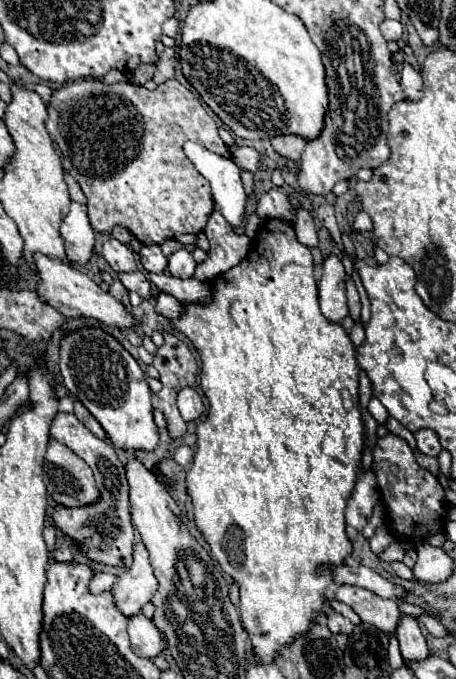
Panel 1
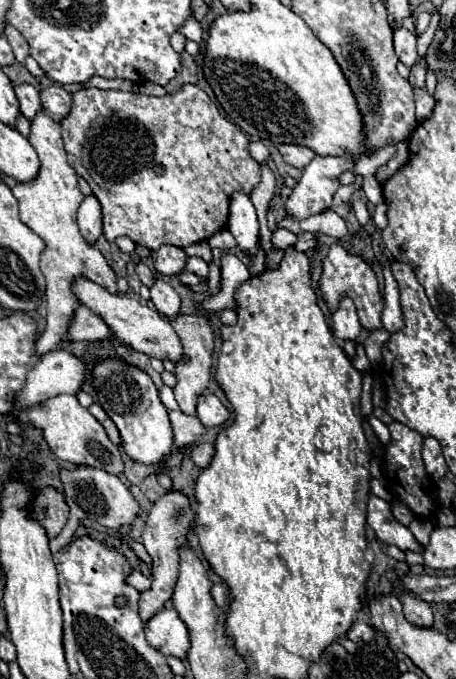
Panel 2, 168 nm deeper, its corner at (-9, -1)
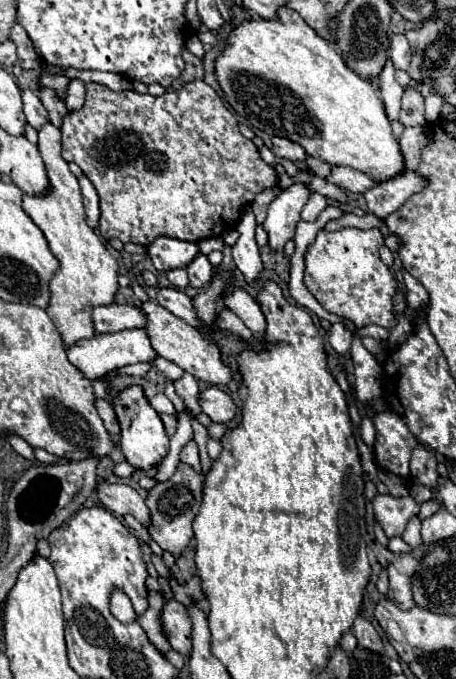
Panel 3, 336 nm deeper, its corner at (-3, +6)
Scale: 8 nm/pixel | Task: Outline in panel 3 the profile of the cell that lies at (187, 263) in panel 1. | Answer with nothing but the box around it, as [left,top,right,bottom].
[186,254,212,288]

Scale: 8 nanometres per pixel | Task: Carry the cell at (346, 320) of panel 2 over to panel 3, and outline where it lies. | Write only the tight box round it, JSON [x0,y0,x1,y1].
[330,322,352,356]

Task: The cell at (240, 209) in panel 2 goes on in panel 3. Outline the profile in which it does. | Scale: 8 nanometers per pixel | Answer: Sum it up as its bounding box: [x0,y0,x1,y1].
[232,208,262,282]

